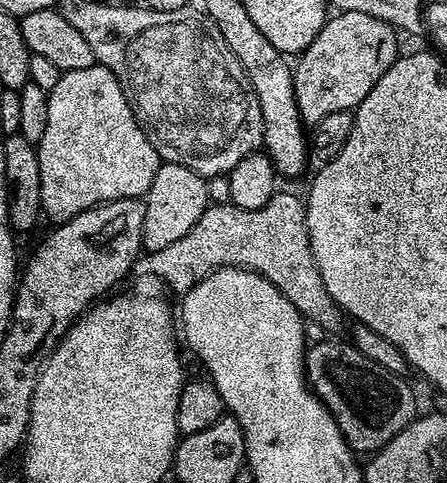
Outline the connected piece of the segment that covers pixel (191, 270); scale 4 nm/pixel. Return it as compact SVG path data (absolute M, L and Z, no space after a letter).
M273 193L271 200L267 200L263 208L248 210L232 204L224 204L225 206L210 204L203 212L203 216L195 220L193 227L180 240L175 240L175 244L167 244L167 248L152 251L148 256L138 257L135 263L136 273L162 278L177 293L177 296L183 296L211 272L222 270L224 266L239 266L244 270L253 270L257 274L262 274L267 280L271 280L271 284L275 284L275 288L279 288L279 292L283 292L283 296L287 296L287 300L295 304L295 308L306 323L313 325L314 322L321 330L339 329L343 311L335 304L335 300L331 300L331 292L327 292L327 284L323 284L323 276L319 276L319 268L311 252L305 203L293 194L281 193Z

